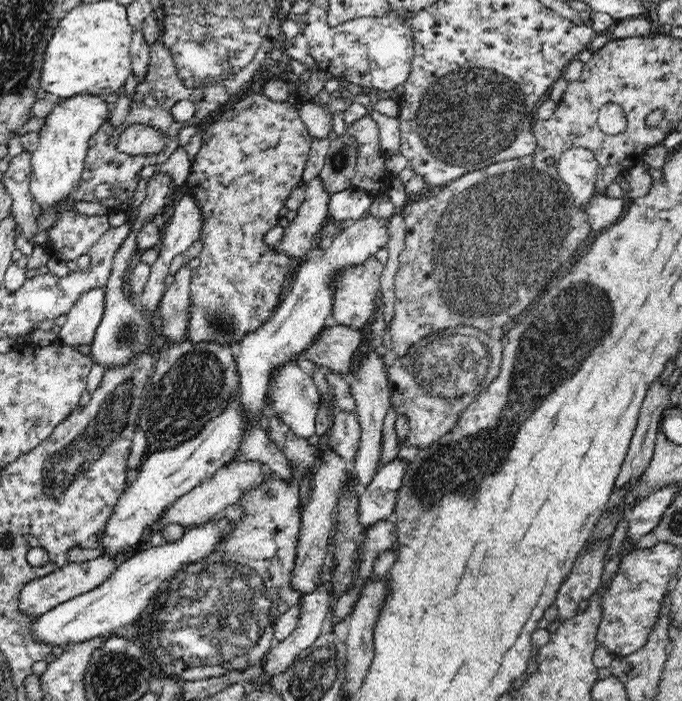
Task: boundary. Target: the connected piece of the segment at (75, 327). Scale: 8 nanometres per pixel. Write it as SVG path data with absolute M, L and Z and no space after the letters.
M104 287L84 292L68 309L66 323L60 327L58 340L75 347L91 345L103 314Z

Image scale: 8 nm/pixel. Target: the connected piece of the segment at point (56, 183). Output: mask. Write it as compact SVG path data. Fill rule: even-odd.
M78 93L71 97L61 98L61 102L55 103L52 111L45 116L43 127L37 132L39 141L34 152L31 152L31 180L30 191L34 195L36 207L40 211L56 208L60 201L71 198L82 178L84 161L87 155L90 138L106 120L109 120L110 106L101 95Z

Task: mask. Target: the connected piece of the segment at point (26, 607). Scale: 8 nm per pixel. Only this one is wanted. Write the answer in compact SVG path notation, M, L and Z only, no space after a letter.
M125 555L112 559L112 557L99 557L81 563L68 563L58 570L28 581L20 591L17 605L22 614L28 616L40 616L52 607L58 606L61 602L66 602L76 595L84 594L84 591L95 589L100 583L103 583L118 565L126 560Z

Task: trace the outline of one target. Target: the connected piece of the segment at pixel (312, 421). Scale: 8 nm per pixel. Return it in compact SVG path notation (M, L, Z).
M286 361L271 372L271 379L267 388L267 400L270 416L272 414L278 415L278 419L288 426L294 435L308 439L315 434L321 395L313 378L306 374L296 361Z

